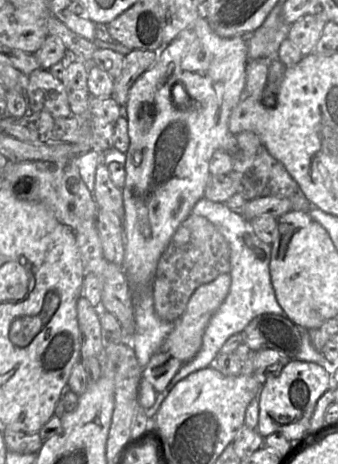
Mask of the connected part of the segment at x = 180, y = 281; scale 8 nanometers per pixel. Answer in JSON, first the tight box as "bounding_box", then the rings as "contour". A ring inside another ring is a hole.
{"bounding_box":[153,214,230,322],"contour":[[[195,214],[178,227],[163,252],[153,282],[154,309],[157,316],[175,322],[185,311],[194,291],[201,285],[230,272],[230,248],[218,229],[205,217]]]}

